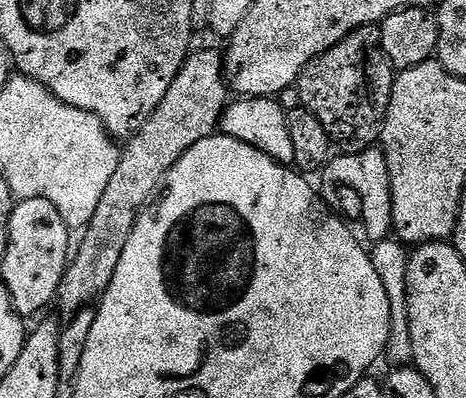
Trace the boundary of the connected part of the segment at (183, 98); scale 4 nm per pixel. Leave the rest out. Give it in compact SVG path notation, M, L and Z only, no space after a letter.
M198 49L189 52L174 83L170 83L170 91L166 91L166 99L158 103L148 122L123 146L118 171L114 171L110 183L106 183L98 211L94 211L94 219L90 219L88 228L83 230L81 237L84 238L77 249L75 246L60 284L58 306L67 315L89 308L107 291L110 279L114 279L114 271L118 271L122 251L126 251L136 220L157 196L169 171L186 151L190 151L190 147L217 132L220 116L230 104L228 82L224 80L224 59L212 49Z

